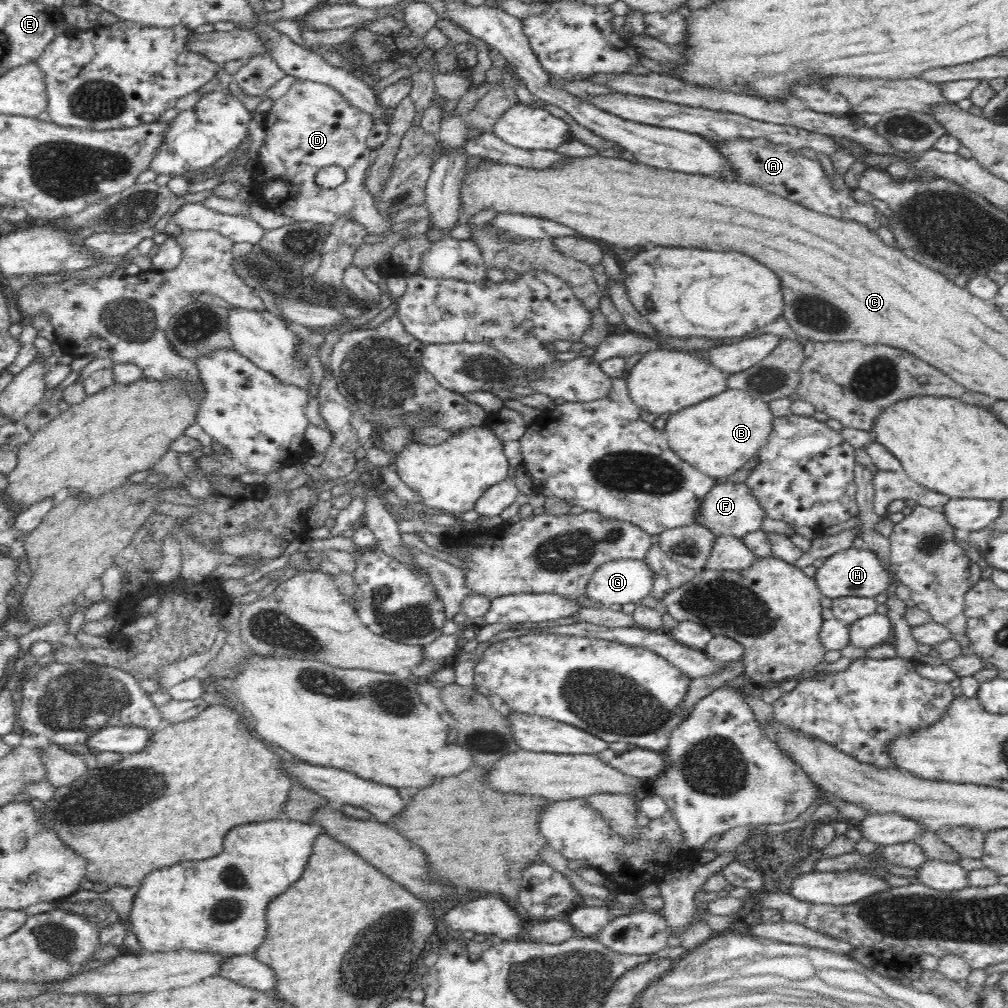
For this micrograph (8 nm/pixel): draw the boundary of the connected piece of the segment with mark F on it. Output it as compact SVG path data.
M746 483L718 484L704 496L700 508L696 510L696 523L704 525L716 536L732 535L741 538L745 534L760 530L766 518L766 511L760 501L754 497Z

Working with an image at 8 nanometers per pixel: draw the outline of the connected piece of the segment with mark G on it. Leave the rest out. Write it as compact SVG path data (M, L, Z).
M620 559L603 564L592 574L585 595L597 606L619 607L650 596L654 571L644 559Z

